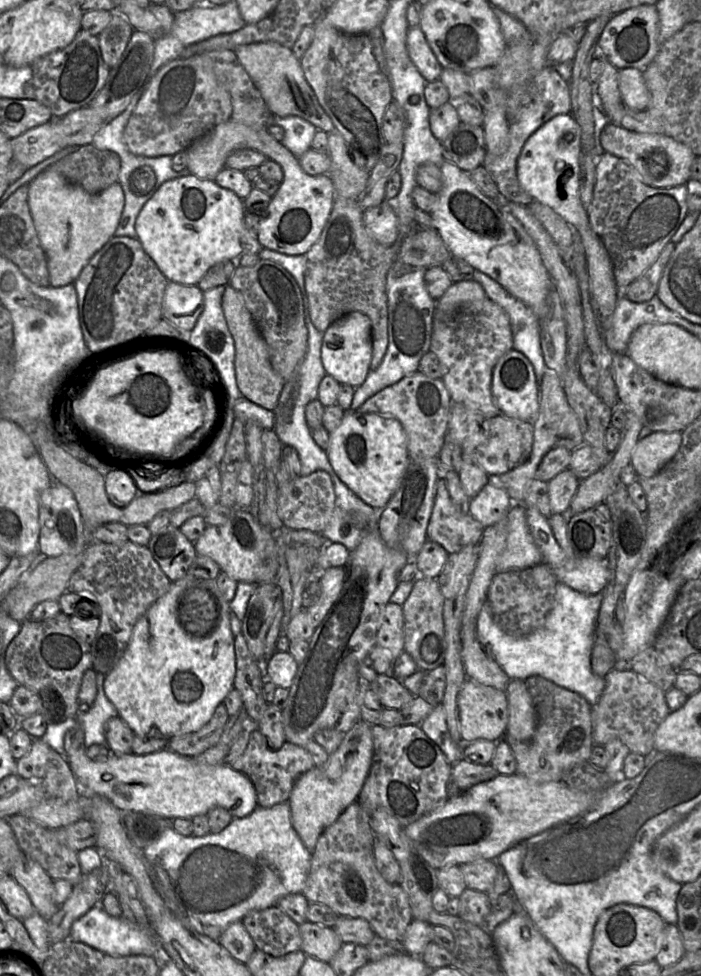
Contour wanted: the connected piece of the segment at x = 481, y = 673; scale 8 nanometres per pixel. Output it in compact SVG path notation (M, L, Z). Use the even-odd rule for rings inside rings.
M476 630L472 640L462 640L462 659L468 678L483 685L506 690L510 678L479 642Z

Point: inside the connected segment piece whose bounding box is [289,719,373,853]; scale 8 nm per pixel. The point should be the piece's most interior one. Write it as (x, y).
(320, 795)

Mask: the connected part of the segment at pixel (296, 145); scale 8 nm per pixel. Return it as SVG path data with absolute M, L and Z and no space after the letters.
M273 116L272 124L284 129L281 144L297 158L311 149L313 138L318 130L312 123L298 116Z

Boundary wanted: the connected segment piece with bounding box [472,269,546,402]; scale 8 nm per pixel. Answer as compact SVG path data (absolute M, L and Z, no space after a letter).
M475 269L472 279L481 284L486 296L506 312L512 331L513 349L521 352L531 362L537 379L540 402L540 384L546 365L541 351L539 318L530 307L513 297L483 272Z

